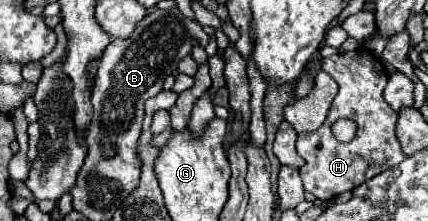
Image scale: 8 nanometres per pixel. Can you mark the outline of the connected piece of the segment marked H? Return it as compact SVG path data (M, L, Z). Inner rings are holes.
M360 48L324 58L322 70L326 70L340 84L340 90L320 130L298 134L296 150L304 158L304 166L300 168L304 190L312 192L322 202L328 202L346 190L358 188L372 176L398 166L406 154L402 152L402 146L394 134L398 112L392 110L384 100L384 88L388 82L384 62L368 50ZM340 118L350 118L358 124L356 136L350 142L338 142L330 130L332 124Z

